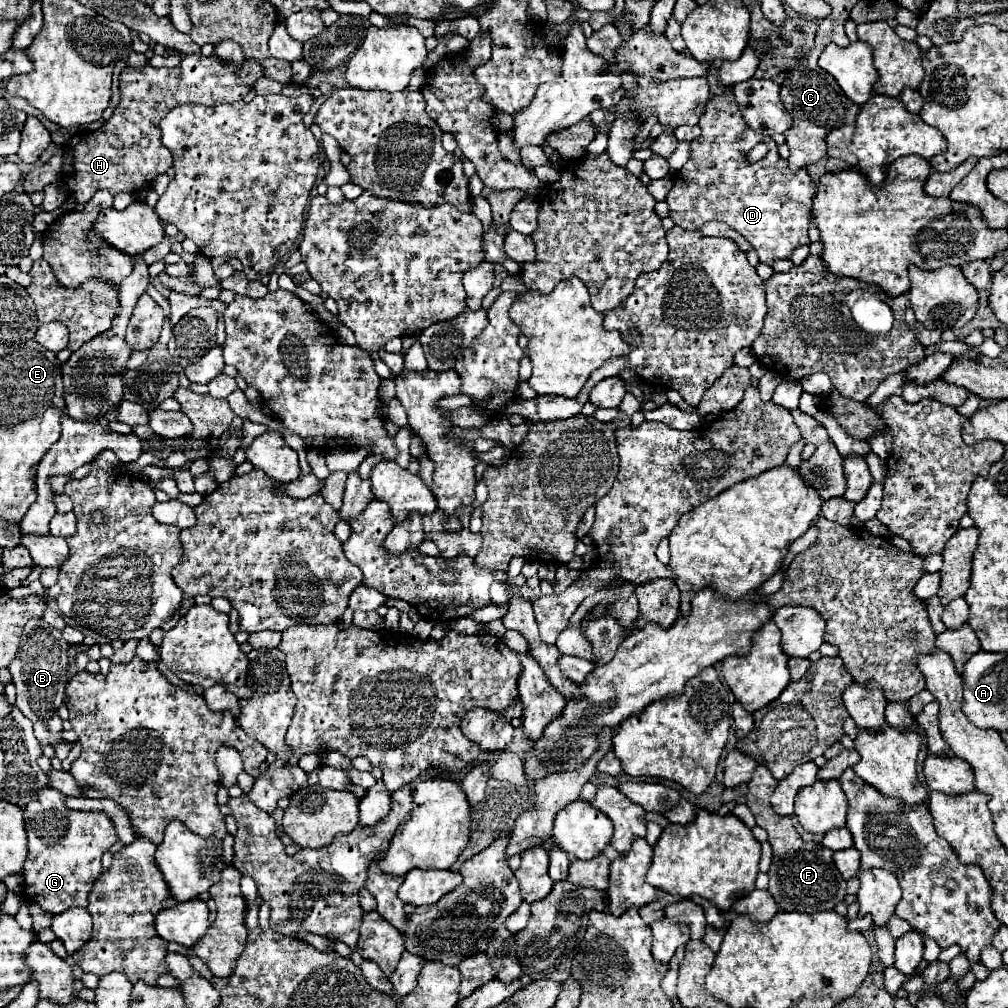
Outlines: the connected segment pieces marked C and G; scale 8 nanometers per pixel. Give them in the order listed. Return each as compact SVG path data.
M815 58L801 60L795 70L787 74L787 82L783 82L781 86L781 102L793 116L793 126L785 134L787 146L791 150L789 168L793 172L819 162L825 156L825 136L843 124L853 124L859 112L859 106L855 106L855 102L843 96L843 90L839 88L835 78L821 70Z
M45 786L25 810L29 856L23 866L25 894L49 914L61 914L71 906L87 906L93 882L101 874L101 856L117 840L113 820L105 812L81 812L65 806L65 794Z

